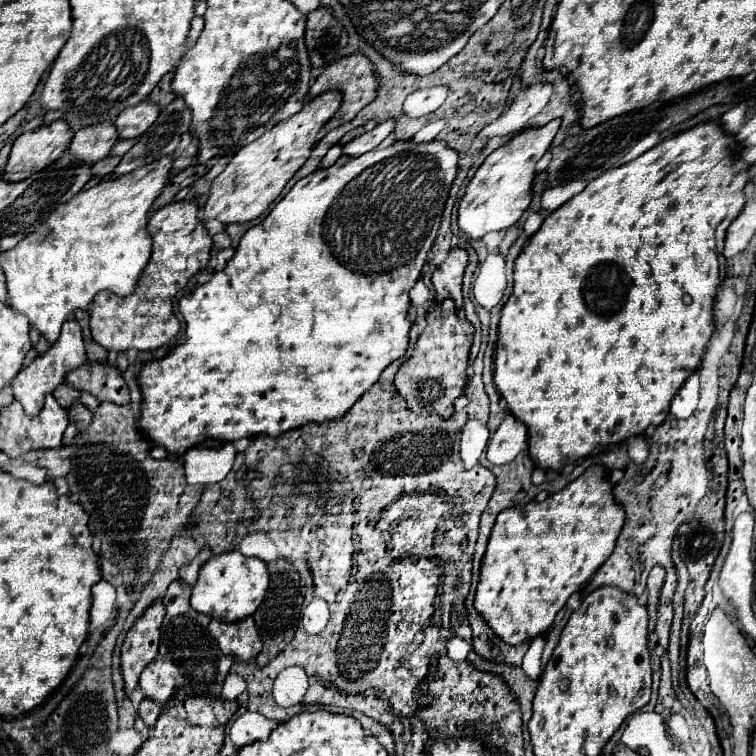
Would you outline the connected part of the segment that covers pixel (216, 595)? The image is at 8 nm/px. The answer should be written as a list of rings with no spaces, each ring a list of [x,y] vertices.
[[[227,551],[221,555],[213,555],[203,563],[199,571],[199,579],[193,585],[191,605],[195,611],[205,613],[209,617],[219,617],[227,621],[239,621],[255,613],[261,605],[269,585],[269,573],[265,561],[257,557],[245,557],[239,551]]]

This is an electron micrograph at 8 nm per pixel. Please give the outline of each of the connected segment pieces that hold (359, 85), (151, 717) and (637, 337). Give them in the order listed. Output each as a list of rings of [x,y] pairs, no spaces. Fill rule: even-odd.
[[[355,51],[355,53],[347,55],[347,57],[343,57],[343,59],[335,61],[335,63],[331,63],[331,65],[315,79],[315,83],[311,85],[309,97],[317,97],[319,93],[323,93],[323,91],[327,91],[327,89],[339,89],[339,91],[343,91],[343,103],[341,103],[339,113],[321,129],[321,137],[323,137],[325,133],[329,133],[331,129],[335,129],[335,127],[339,127],[339,125],[343,125],[343,123],[355,119],[355,115],[357,115],[363,107],[367,107],[367,103],[371,103],[371,101],[375,99],[377,89],[379,89],[379,75],[377,75],[373,63],[371,63],[361,51]]]
[[[147,697],[141,701],[141,705],[139,705],[139,717],[141,717],[149,727],[155,725],[159,713],[161,713],[159,703],[155,703],[153,699],[147,699]]]
[[[701,123],[701,125],[697,125],[697,127],[693,127],[693,129],[685,131],[685,133],[681,133],[681,135],[677,135],[677,137],[671,137],[671,139],[661,141],[661,143],[655,145],[653,149],[645,151],[641,157],[637,157],[637,159],[633,159],[633,161],[629,161],[629,163],[625,163],[625,165],[619,165],[619,167],[615,167],[615,169],[603,173],[599,179],[593,179],[591,183],[587,183],[587,187],[585,187],[579,195],[571,197],[571,199],[569,199],[567,203],[563,203],[557,211],[553,211],[553,213],[543,221],[543,225],[539,227],[539,231],[529,239],[529,243],[525,245],[525,249],[521,251],[521,255],[519,255],[517,261],[515,261],[515,285],[513,285],[513,293],[511,293],[511,297],[507,299],[507,303],[505,303],[503,311],[501,311],[499,339],[497,339],[497,347],[495,347],[495,387],[499,389],[501,397],[507,401],[507,407],[509,407],[509,411],[515,415],[515,419],[527,425],[527,433],[529,433],[529,455],[531,455],[531,459],[535,461],[537,467],[559,473],[567,463],[575,463],[575,461],[581,459],[581,457],[589,457],[589,455],[595,451],[597,445],[619,445],[619,443],[623,443],[625,439],[629,439],[629,437],[633,437],[633,435],[643,435],[647,427],[651,427],[651,425],[657,427],[657,425],[661,425],[661,423],[665,421],[665,417],[669,415],[669,403],[671,403],[671,399],[673,399],[675,393],[681,389],[681,385],[699,369],[701,355],[703,355],[703,351],[705,351],[705,347],[707,347],[707,343],[709,343],[709,339],[711,339],[711,335],[713,335],[713,329],[715,329],[715,327],[713,327],[713,303],[715,303],[715,293],[717,293],[717,289],[719,289],[719,285],[721,285],[721,281],[723,281],[723,273],[721,273],[721,265],[719,265],[719,261],[723,261],[723,255],[721,255],[721,251],[723,251],[723,239],[725,239],[725,231],[727,231],[729,223],[741,213],[741,209],[743,209],[743,205],[745,205],[745,201],[747,201],[747,197],[745,197],[745,193],[743,193],[743,187],[745,187],[745,183],[749,181],[747,169],[749,169],[749,165],[739,157],[739,145],[735,143],[735,139],[731,139],[731,135],[727,135],[727,133],[721,129],[719,123]],[[687,293],[693,297],[693,303],[691,303],[691,305],[683,305],[683,295],[687,295]]]

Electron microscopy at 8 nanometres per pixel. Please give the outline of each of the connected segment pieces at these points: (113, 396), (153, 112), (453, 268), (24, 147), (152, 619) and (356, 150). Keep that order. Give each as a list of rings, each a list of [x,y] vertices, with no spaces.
[[[85,361],[79,369],[65,375],[65,383],[87,391],[99,401],[113,401],[117,405],[129,403],[129,389],[121,377],[121,371],[115,365]]]
[[[149,101],[123,109],[119,117],[115,119],[119,139],[133,139],[133,137],[143,135],[155,123],[157,115],[159,115],[159,107]]]
[[[453,247],[447,259],[433,271],[431,283],[435,289],[435,301],[443,301],[445,297],[451,297],[457,309],[463,307],[461,279],[465,267],[467,267],[467,251],[461,247]]]
[[[57,119],[51,125],[43,125],[37,131],[21,133],[13,147],[3,171],[5,181],[21,181],[33,175],[55,159],[59,159],[71,145],[75,131],[65,119]]]
[[[159,599],[151,603],[141,615],[141,619],[137,619],[133,627],[127,631],[121,649],[121,669],[127,693],[131,693],[137,687],[141,671],[157,655],[163,617],[165,617],[165,607],[163,601]]]
[[[391,119],[379,123],[373,131],[367,131],[367,133],[359,135],[357,139],[353,139],[351,143],[347,143],[347,145],[343,147],[343,155],[359,157],[359,155],[375,149],[375,147],[393,131],[393,127],[395,127],[395,121],[391,121]]]

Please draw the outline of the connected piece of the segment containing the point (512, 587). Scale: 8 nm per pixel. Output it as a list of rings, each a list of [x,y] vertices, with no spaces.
[[[591,467],[545,501],[517,505],[499,515],[481,563],[475,609],[501,641],[519,645],[545,635],[567,599],[609,559],[625,523],[611,489],[605,471]]]

